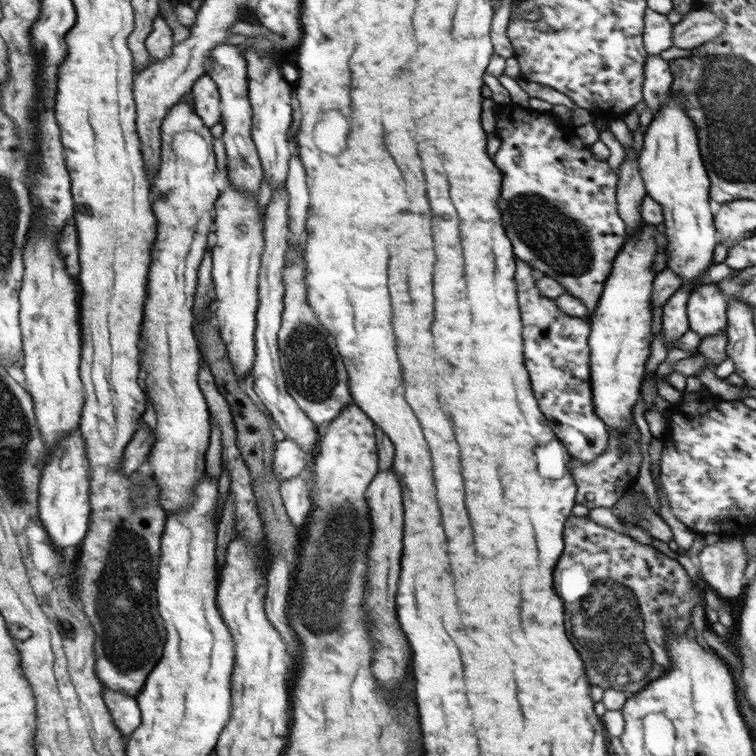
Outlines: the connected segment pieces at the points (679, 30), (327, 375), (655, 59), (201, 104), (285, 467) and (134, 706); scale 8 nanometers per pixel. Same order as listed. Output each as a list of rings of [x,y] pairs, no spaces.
[[[692,8],[682,19],[673,25],[672,46],[684,49],[696,49],[701,44],[719,36],[725,22],[706,9]]]
[[[306,236],[295,246],[289,246],[284,256],[283,279],[286,285],[285,307],[279,328],[278,350],[280,366],[290,397],[316,425],[333,421],[341,410],[354,403],[349,378],[335,338],[318,322],[309,305],[306,288]]]
[[[648,54],[644,65],[645,81],[642,87],[643,100],[656,114],[665,102],[669,102],[669,90],[673,83],[673,71],[669,62],[659,54]]]
[[[205,74],[194,82],[190,92],[197,114],[201,115],[205,126],[214,128],[216,123],[221,122],[221,95],[217,83],[209,74]]]
[[[285,438],[275,444],[273,471],[280,483],[300,475],[310,460],[310,451],[303,450],[293,440]]]
[[[107,688],[105,690],[105,701],[108,703],[109,713],[122,735],[129,738],[141,723],[141,710],[137,698]]]

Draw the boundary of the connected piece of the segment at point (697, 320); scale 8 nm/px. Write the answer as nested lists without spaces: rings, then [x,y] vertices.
[[[717,283],[698,284],[690,293],[687,302],[689,328],[696,331],[702,339],[725,332],[727,330],[727,305],[727,298],[721,293]]]

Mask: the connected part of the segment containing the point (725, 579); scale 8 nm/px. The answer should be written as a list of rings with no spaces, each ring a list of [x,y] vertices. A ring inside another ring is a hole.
[[[724,535],[724,537],[725,539],[716,542],[716,544],[702,548],[700,554],[698,554],[698,560],[700,560],[699,574],[705,579],[703,583],[715,590],[718,597],[721,599],[736,599],[748,584],[745,578],[748,561],[747,548],[743,541],[744,536]]]

